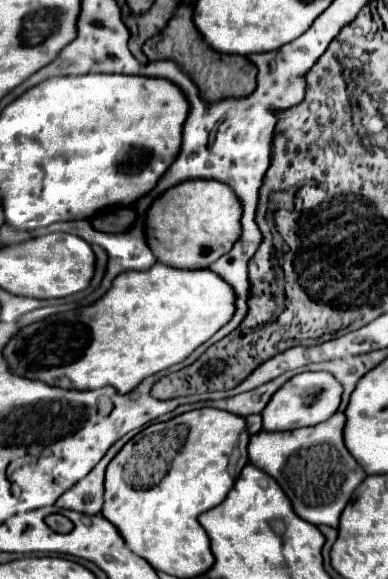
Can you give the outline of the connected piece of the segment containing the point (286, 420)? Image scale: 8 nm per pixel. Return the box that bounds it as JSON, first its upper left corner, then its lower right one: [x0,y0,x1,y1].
[263,372,343,432]

